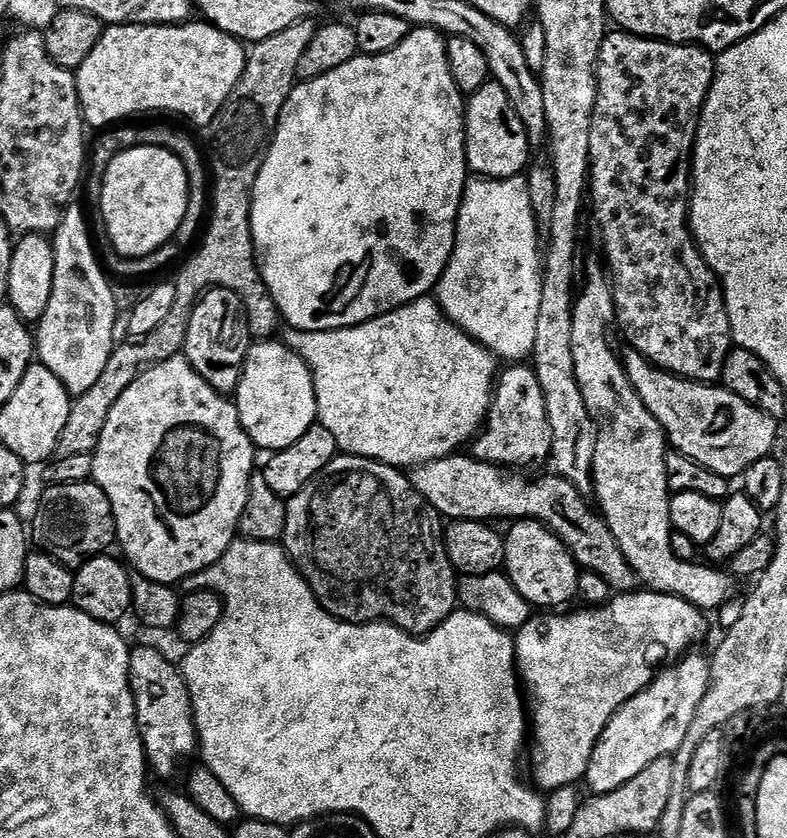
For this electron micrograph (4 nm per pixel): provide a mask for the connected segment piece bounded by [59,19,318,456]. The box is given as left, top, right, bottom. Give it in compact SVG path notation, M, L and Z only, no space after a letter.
M315 19L303 20L282 30L282 34L274 34L274 38L251 45L238 86L234 86L222 110L218 110L218 114L206 125L206 160L214 187L210 192L210 219L203 233L204 245L188 261L183 261L184 269L174 277L174 310L170 310L162 326L135 342L128 342L132 344L117 343L106 362L106 370L98 374L98 382L94 382L86 394L73 399L70 418L66 418L60 439L59 451L63 455L95 453L106 418L110 410L114 410L114 402L122 398L122 390L126 390L126 386L130 386L130 382L145 368L183 353L192 310L208 289L225 288L238 294L248 315L249 333L257 341L275 337L281 331L282 317L262 278L256 248L252 244L252 191L258 182L268 147L272 145L282 110L298 83L298 61L302 59L306 46L310 46L310 38L314 38L317 27Z

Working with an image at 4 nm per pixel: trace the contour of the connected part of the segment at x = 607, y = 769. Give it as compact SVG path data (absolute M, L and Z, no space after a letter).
M685 655L657 672L655 678L637 696L630 698L630 702L626 702L626 706L622 706L616 711L614 718L610 718L606 730L602 730L602 738L598 738L594 746L594 754L590 754L590 766L586 777L589 793L597 796L610 794L610 790L618 790L618 786L626 786L630 778L638 778L638 774L642 774L642 770L646 770L650 762L675 757L682 742L686 742L686 734L690 734L690 722L694 722L694 714L698 714L698 706L702 698L706 698L708 683L712 681L709 657L692 655Z

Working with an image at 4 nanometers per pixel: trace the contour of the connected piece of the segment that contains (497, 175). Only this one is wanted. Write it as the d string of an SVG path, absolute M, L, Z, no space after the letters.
M489 82L471 93L466 100L464 113L464 145L468 167L477 177L505 180L521 175L530 163L530 145L526 126L514 110L502 85Z

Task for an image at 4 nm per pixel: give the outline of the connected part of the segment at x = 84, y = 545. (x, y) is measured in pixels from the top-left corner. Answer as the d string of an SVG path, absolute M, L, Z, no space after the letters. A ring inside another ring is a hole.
M91 479L73 484L48 484L44 497L40 500L40 513L36 516L36 536L40 539L39 547L55 560L69 566L79 566L95 556L107 553L108 548L117 543L116 523L110 506L110 498Z

